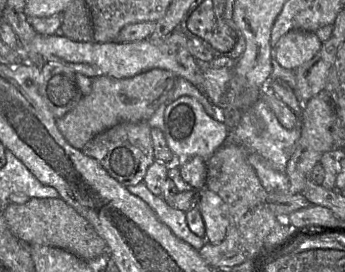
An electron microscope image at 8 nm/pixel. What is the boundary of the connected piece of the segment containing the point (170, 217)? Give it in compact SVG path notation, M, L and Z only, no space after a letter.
M143 182L126 188L131 194L145 201L159 220L169 227L179 239L188 243L197 251L207 243L205 237L199 237L189 229L186 212L172 208L162 197L155 196Z

